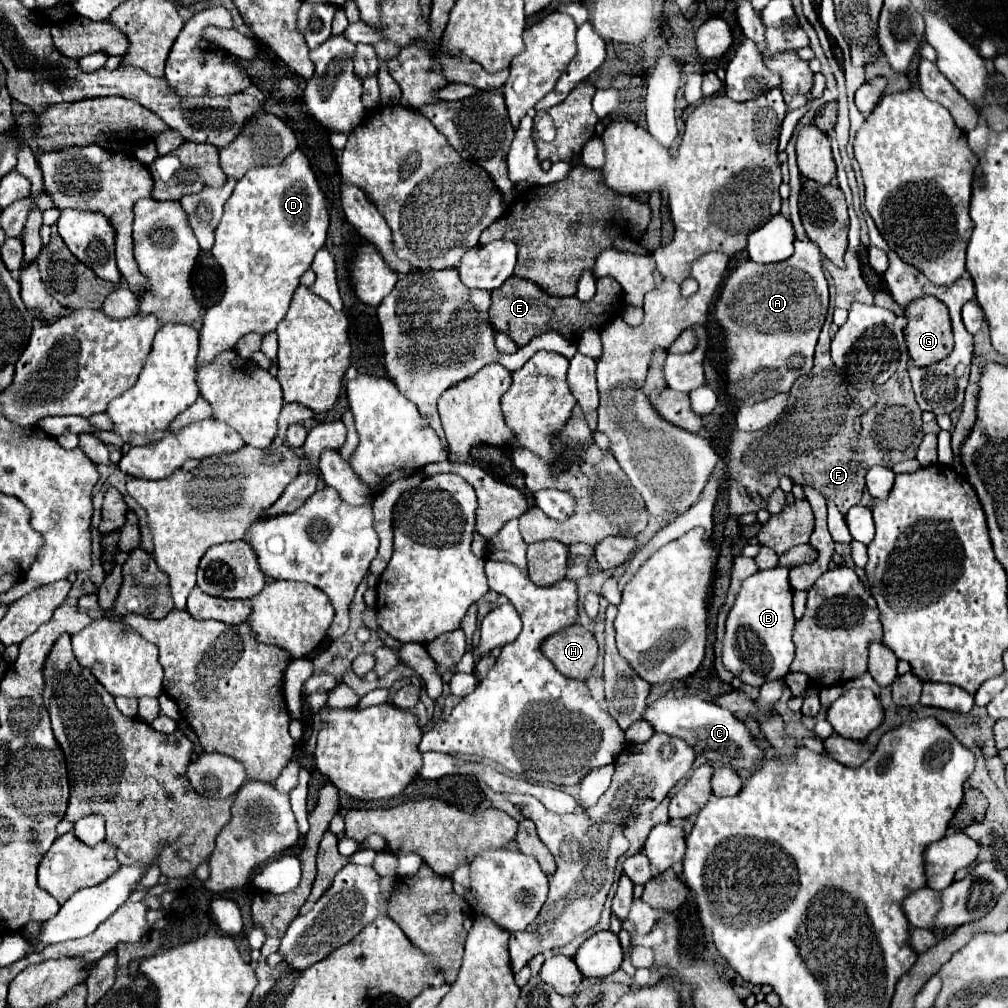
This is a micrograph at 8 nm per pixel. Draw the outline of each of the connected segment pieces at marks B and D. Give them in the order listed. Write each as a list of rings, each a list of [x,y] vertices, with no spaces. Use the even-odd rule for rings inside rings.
[[[788,568],[760,570],[742,582],[742,590],[734,608],[728,614],[724,636],[724,666],[744,684],[762,686],[764,682],[784,678],[794,660],[794,614],[792,614],[792,586],[788,582]]]
[[[294,150],[280,166],[258,166],[244,174],[236,184],[232,196],[224,206],[224,216],[216,228],[216,242],[212,254],[224,270],[226,290],[218,304],[206,310],[200,330],[200,352],[198,366],[212,364],[220,352],[232,350],[236,342],[250,332],[268,334],[276,330],[278,322],[286,316],[294,290],[300,284],[300,276],[310,268],[314,254],[324,246],[330,216],[326,210],[326,198],[318,186],[314,172],[310,170],[308,158]]]

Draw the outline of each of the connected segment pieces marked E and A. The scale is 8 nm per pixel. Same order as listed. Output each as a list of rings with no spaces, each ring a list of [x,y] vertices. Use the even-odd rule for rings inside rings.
[[[510,276],[500,288],[492,290],[492,306],[490,306],[490,324],[496,332],[508,334],[516,346],[528,344],[534,336],[544,332],[558,332],[572,344],[576,344],[584,330],[594,328],[602,330],[604,324],[612,322],[618,314],[616,310],[622,304],[622,288],[614,278],[598,278],[596,296],[590,302],[580,302],[576,296],[572,298],[554,298],[548,296],[540,286],[530,280]],[[616,302],[616,304],[614,304]]]
[[[796,240],[794,248],[796,252],[788,260],[776,264],[744,262],[736,266],[728,276],[728,280],[724,282],[724,288],[716,302],[716,316],[724,316],[724,332],[726,332],[726,354],[728,354],[726,392],[732,400],[740,400],[740,402],[748,398],[756,400],[756,402],[748,400],[738,408],[736,412],[738,430],[754,432],[778,420],[788,404],[788,394],[780,394],[780,392],[790,392],[794,380],[798,376],[808,374],[814,366],[816,340],[828,312],[828,282],[822,270],[820,248],[810,240]]]

